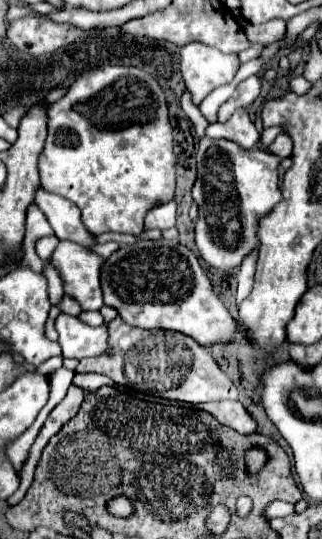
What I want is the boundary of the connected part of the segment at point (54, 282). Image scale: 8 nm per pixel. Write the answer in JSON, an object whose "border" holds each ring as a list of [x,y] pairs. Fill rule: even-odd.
{"border":[[[45,265],[45,273],[43,273],[45,277],[47,277],[47,281],[49,281],[49,299],[51,299],[51,303],[53,305],[57,305],[59,303],[59,299],[63,299],[63,281],[61,281],[61,277],[59,277],[59,273],[51,267],[51,265]]]}

